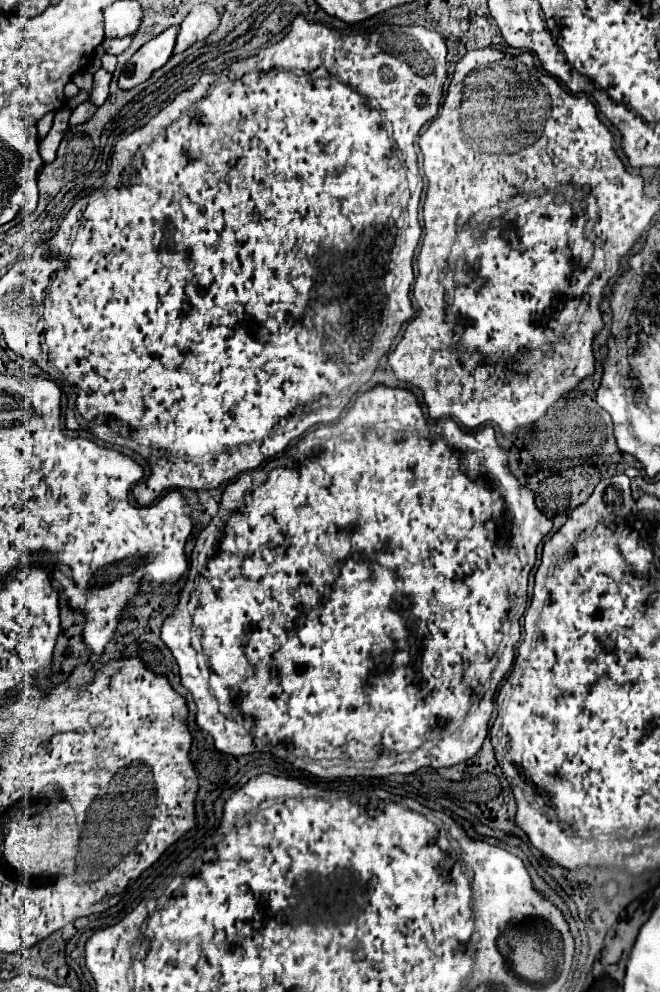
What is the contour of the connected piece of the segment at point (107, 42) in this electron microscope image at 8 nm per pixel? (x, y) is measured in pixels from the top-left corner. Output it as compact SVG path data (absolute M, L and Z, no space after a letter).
M126 36L121 39L105 38L102 45L107 53L114 56L118 56L130 46L131 42L132 42L131 36Z

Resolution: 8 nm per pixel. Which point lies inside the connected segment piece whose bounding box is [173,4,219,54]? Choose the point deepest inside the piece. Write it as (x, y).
(203, 19)

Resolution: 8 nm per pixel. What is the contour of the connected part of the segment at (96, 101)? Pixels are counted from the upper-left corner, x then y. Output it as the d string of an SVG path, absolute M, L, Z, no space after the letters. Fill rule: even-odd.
M103 68L99 72L95 72L93 88L91 88L91 98L89 98L89 102L93 106L99 108L107 100L107 96L109 96L109 82L111 82L111 74L109 72L105 72Z

